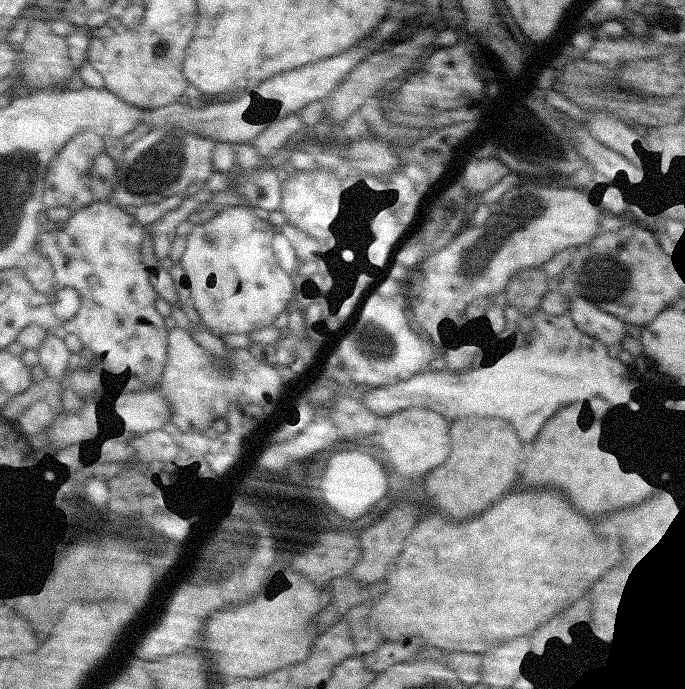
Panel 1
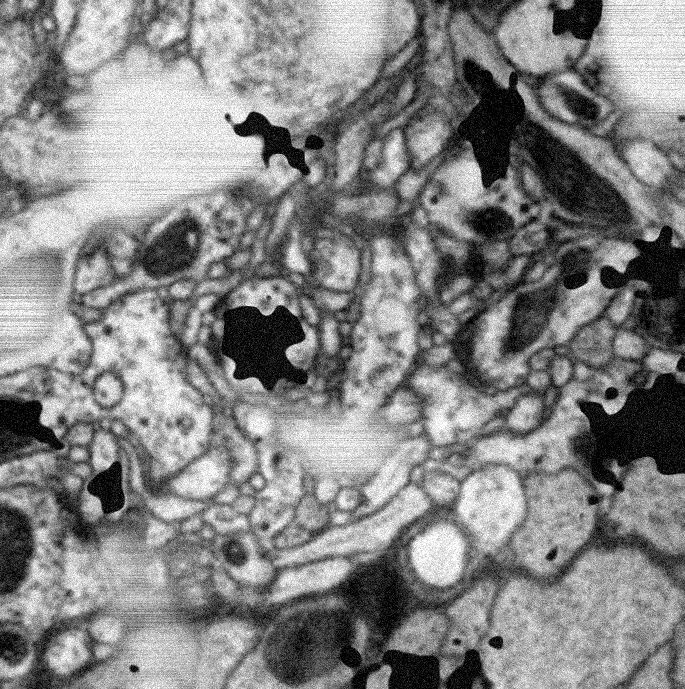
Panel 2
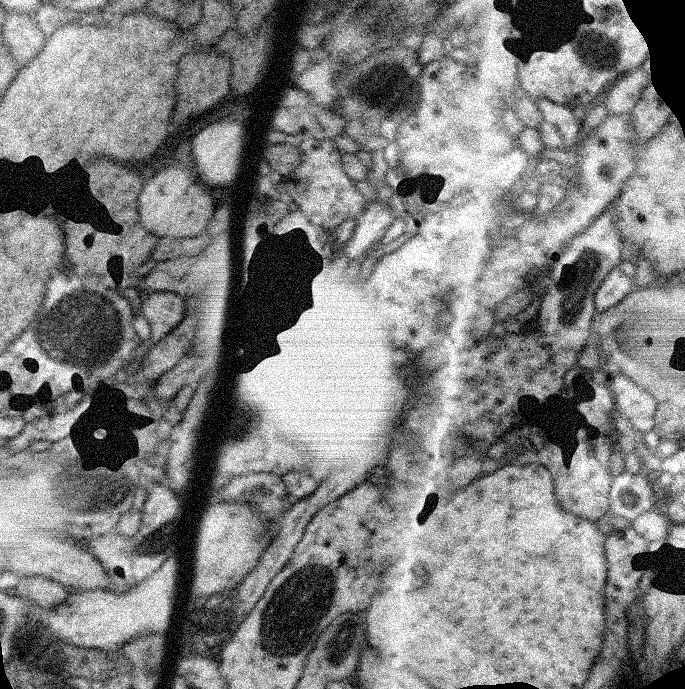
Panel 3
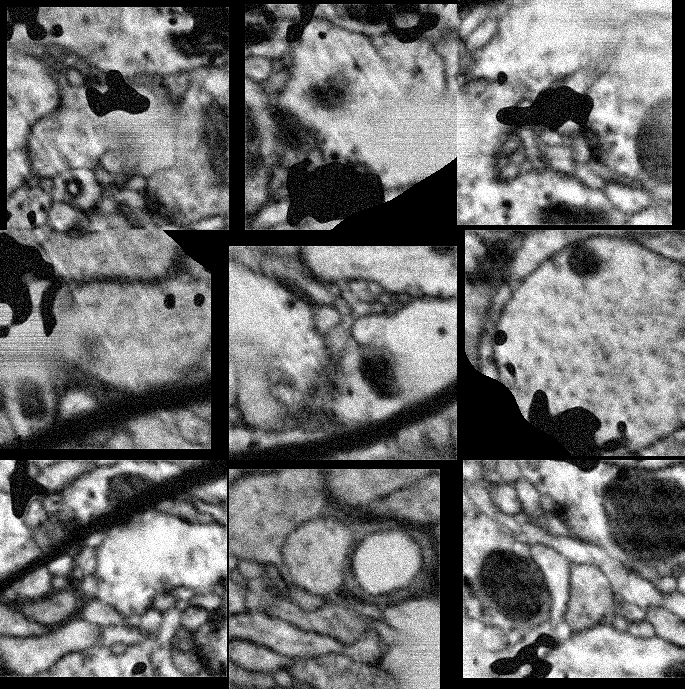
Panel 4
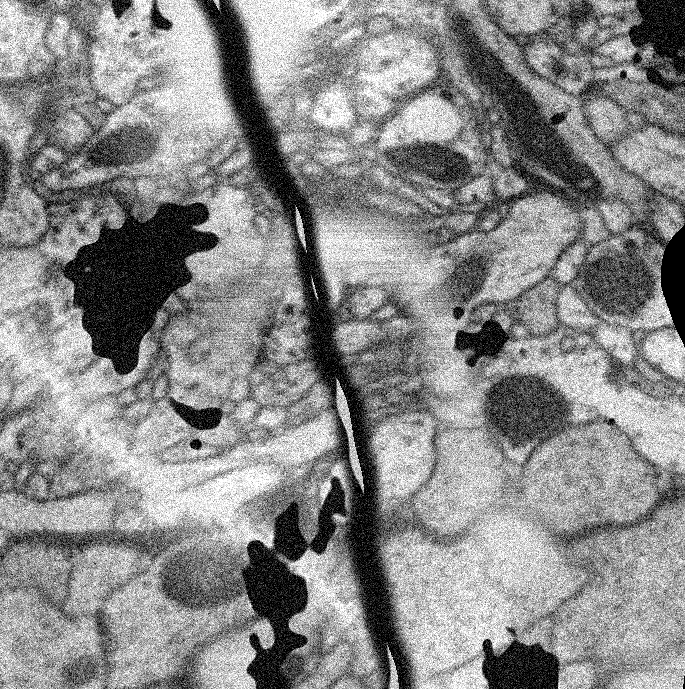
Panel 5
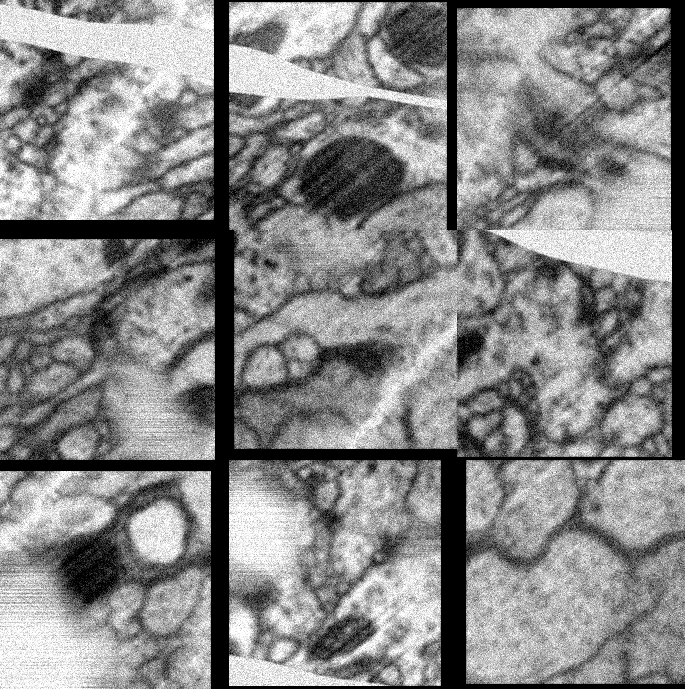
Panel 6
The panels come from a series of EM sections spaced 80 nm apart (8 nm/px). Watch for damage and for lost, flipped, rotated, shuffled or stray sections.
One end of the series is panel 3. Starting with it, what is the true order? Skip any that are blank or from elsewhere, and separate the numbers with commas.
3, 4, 6, 5, 2, 1

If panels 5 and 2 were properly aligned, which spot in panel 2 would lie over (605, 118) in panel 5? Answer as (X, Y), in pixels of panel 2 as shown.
(636, 152)

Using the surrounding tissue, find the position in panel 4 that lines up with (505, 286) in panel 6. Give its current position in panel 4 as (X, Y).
(287, 18)

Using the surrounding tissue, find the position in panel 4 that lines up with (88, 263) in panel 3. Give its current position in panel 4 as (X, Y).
(233, 510)

